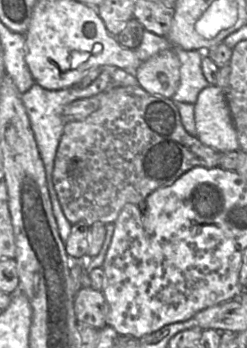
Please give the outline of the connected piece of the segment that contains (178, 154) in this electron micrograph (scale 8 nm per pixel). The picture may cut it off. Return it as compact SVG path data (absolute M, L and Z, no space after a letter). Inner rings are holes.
M139 84L135 86L111 86L102 93L100 107L82 120L70 121L64 125L63 133L57 148L53 183L66 219L71 223L91 227L95 223L114 223L123 207L129 203L140 203L158 188L173 184L180 176L194 167L214 168L219 166L219 151L201 143L196 136L191 136L184 128L176 103L171 98L154 95L144 90Z

